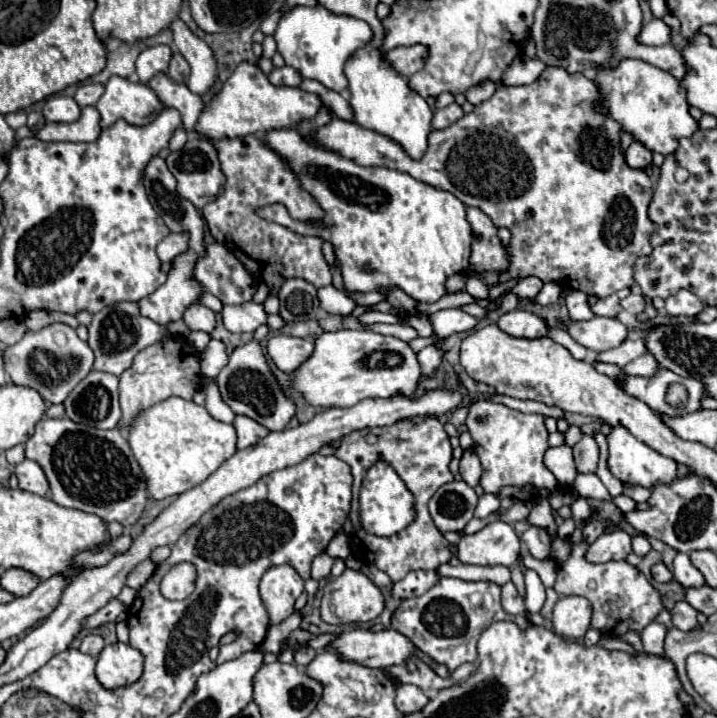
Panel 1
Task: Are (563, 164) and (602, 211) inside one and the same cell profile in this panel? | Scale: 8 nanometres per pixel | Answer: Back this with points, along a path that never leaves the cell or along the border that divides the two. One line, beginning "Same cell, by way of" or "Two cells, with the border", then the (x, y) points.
Same cell, by way of (568, 175), (595, 197)

